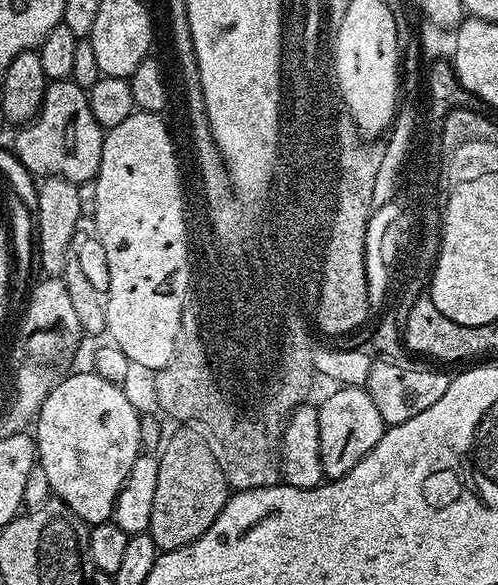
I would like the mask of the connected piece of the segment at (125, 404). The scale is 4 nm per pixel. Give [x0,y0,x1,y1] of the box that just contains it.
[33,370,141,526]

